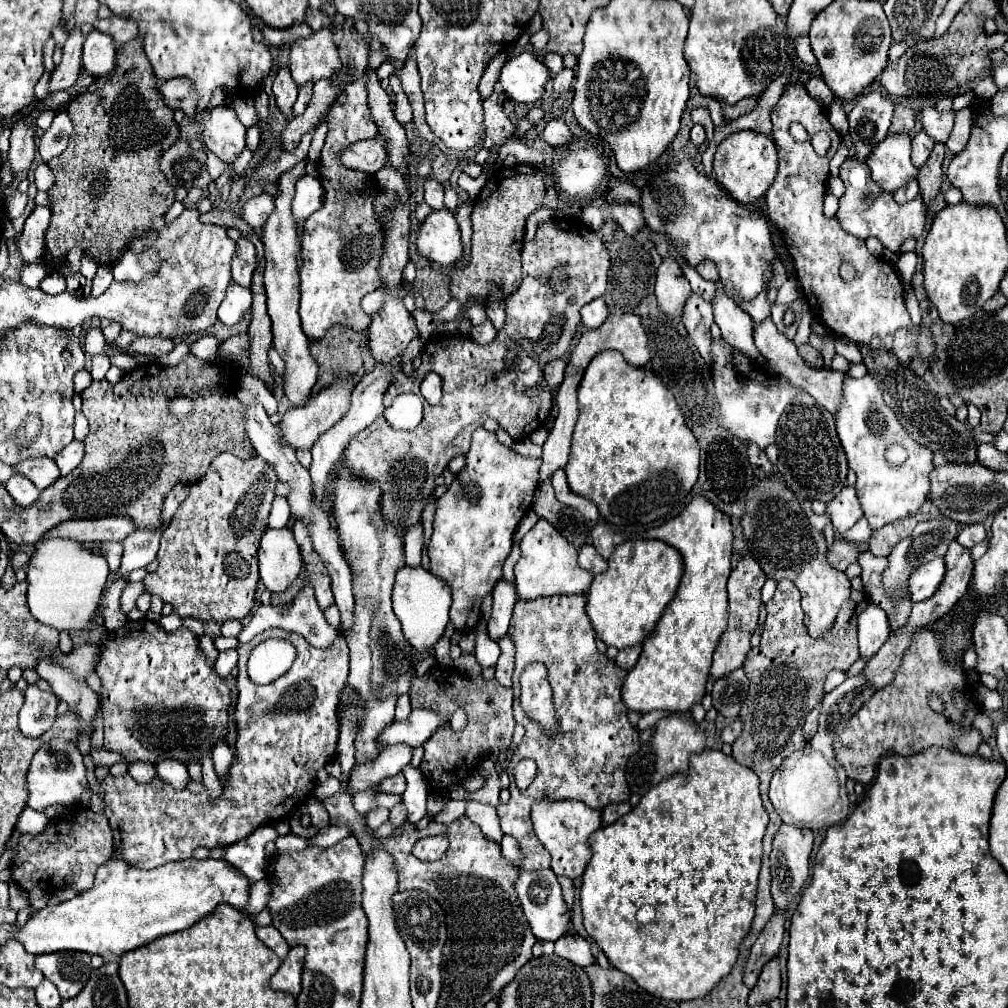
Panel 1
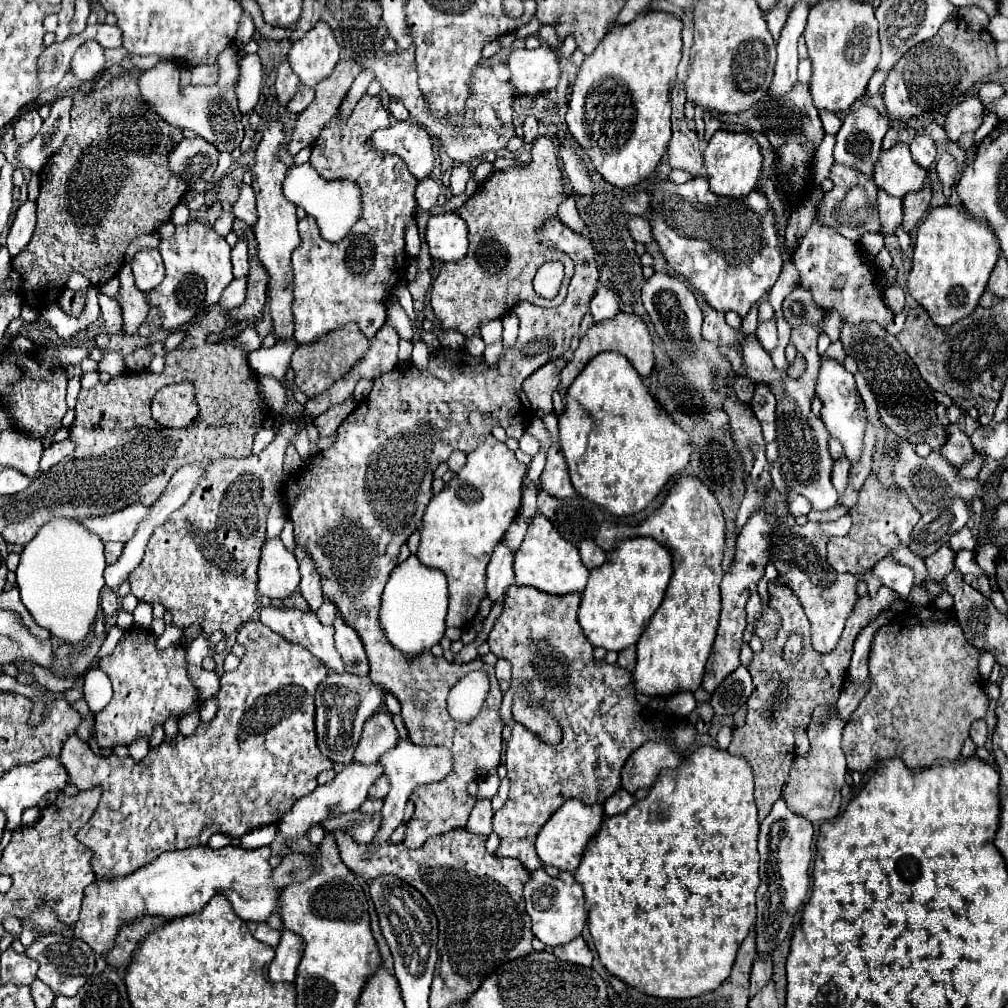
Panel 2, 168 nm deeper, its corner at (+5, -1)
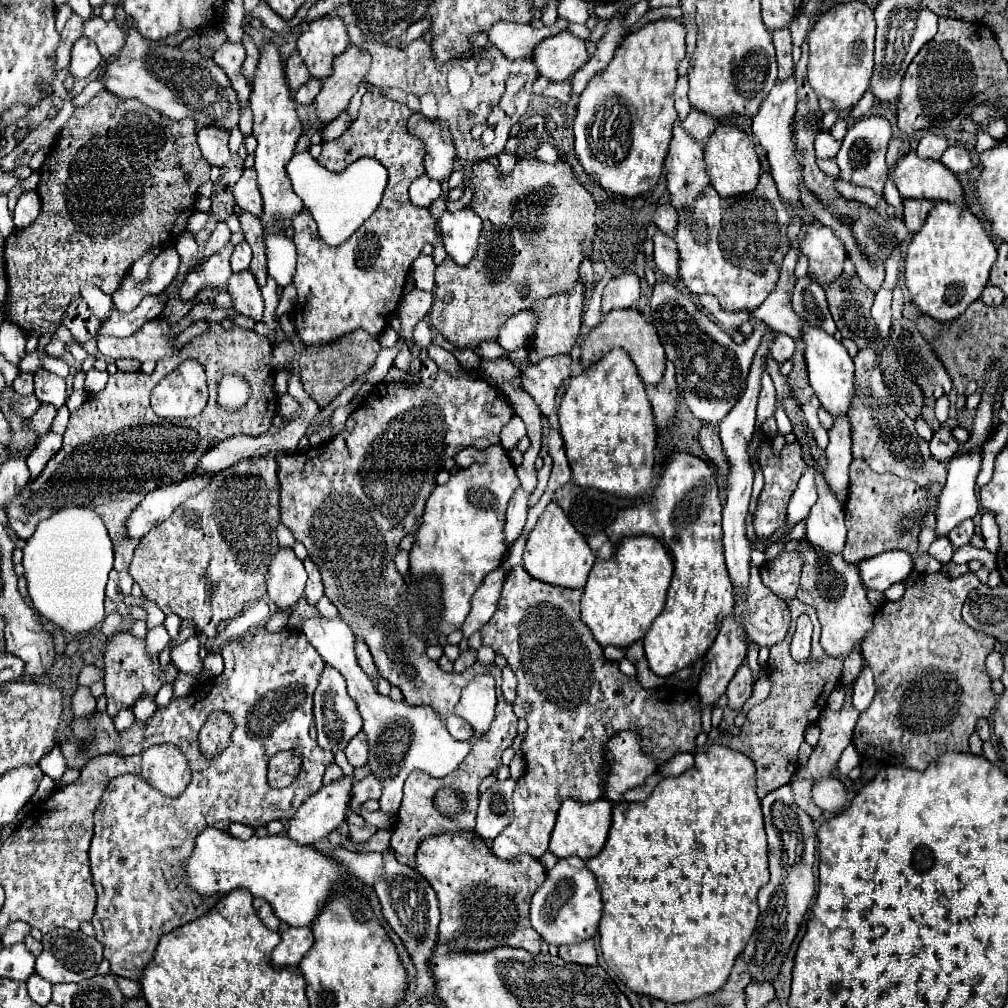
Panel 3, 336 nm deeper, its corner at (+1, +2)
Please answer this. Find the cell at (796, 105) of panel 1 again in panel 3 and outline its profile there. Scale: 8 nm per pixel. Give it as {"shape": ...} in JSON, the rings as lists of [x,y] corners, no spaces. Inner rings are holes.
{"shape":[[[808,228],[800,244],[810,262],[810,274],[822,286],[830,286],[844,270],[846,250],[832,228]]]}

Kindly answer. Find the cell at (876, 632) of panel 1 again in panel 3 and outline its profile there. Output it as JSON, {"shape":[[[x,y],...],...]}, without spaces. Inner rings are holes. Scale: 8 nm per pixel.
{"shape":[[[864,666],[862,672],[860,672],[860,676],[858,676],[856,682],[854,682],[852,704],[854,704],[860,712],[866,710],[868,704],[872,702],[872,698],[874,698],[874,692],[876,692],[876,688],[874,688],[874,674],[872,674],[872,670],[870,670],[868,666]]]}

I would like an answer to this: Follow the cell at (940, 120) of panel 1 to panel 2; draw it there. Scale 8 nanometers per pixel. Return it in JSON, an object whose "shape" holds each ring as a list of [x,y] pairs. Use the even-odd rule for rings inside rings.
{"shape":[[[970,97],[948,113],[944,129],[950,141],[958,141],[962,133],[970,133],[970,131],[974,133],[980,127],[982,119],[984,119],[984,105],[980,105],[978,97]]]}

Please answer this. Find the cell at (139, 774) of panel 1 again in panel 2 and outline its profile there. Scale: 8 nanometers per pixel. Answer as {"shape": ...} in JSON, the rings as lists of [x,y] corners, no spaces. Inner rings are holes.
{"shape":[[[138,737],[134,739],[130,745],[128,745],[128,753],[138,761],[138,759],[144,759],[144,753],[148,753],[150,749],[150,739],[148,737]]]}

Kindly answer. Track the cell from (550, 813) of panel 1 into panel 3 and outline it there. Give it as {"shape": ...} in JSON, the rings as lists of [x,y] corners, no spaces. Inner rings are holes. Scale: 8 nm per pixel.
{"shape":[[[572,798],[564,800],[558,810],[558,818],[550,836],[548,850],[556,858],[570,858],[570,856],[578,856],[582,860],[594,858],[604,848],[604,842],[610,830],[610,818],[612,818],[610,812],[612,812],[612,802],[606,798],[602,798],[600,802],[598,800],[590,802],[590,804],[582,804]]]}

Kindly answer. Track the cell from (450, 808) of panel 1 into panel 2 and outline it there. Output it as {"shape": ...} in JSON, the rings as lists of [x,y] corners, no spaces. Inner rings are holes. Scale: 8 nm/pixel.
{"shape":[[[486,775],[482,779],[478,779],[478,797],[492,799],[496,793],[498,793],[498,787],[500,787],[500,779],[498,775]]]}

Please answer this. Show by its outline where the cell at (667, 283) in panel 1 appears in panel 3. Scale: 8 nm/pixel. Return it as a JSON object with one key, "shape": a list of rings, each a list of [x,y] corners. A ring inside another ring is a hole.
{"shape":[[[658,282],[654,286],[650,306],[652,324],[658,330],[668,360],[672,360],[676,366],[676,382],[688,408],[702,422],[714,426],[720,424],[720,420],[734,408],[736,400],[744,394],[748,370],[768,326],[764,322],[756,322],[754,332],[744,344],[738,346],[716,322],[708,320],[708,316],[696,304],[694,296],[686,294],[674,282]]]}

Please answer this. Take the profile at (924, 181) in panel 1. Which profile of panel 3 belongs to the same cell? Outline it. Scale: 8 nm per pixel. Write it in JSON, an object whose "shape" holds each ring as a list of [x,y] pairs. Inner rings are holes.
{"shape":[[[906,198],[904,200],[904,224],[910,232],[918,232],[928,216],[928,212],[934,208],[936,202],[926,198]]]}

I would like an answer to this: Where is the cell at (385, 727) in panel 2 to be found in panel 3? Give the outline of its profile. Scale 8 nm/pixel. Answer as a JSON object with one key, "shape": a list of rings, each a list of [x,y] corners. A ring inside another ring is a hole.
{"shape":[[[358,732],[352,742],[348,744],[348,748],[344,750],[346,752],[346,758],[348,762],[354,766],[354,768],[362,768],[368,764],[368,740],[364,736],[364,732]]]}

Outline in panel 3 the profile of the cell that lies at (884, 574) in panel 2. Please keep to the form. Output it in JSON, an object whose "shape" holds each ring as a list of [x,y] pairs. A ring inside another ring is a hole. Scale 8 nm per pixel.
{"shape":[[[890,550],[864,560],[858,568],[860,578],[868,590],[884,592],[894,582],[904,582],[914,570],[914,564],[912,556],[906,550]]]}

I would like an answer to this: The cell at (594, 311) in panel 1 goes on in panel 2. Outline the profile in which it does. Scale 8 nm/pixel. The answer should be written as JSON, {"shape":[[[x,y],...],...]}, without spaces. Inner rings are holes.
{"shape":[[[598,287],[594,299],[590,301],[590,313],[594,315],[594,321],[604,321],[604,319],[612,319],[620,309],[618,309],[618,293],[608,289],[608,287]]]}

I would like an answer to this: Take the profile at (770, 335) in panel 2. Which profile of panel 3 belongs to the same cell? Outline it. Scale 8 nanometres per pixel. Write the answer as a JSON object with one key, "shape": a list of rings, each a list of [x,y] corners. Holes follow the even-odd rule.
{"shape":[[[778,332],[778,336],[774,336],[774,340],[770,344],[770,354],[778,364],[782,364],[788,358],[792,358],[794,350],[796,350],[796,342],[790,336],[782,334],[782,332]]]}

